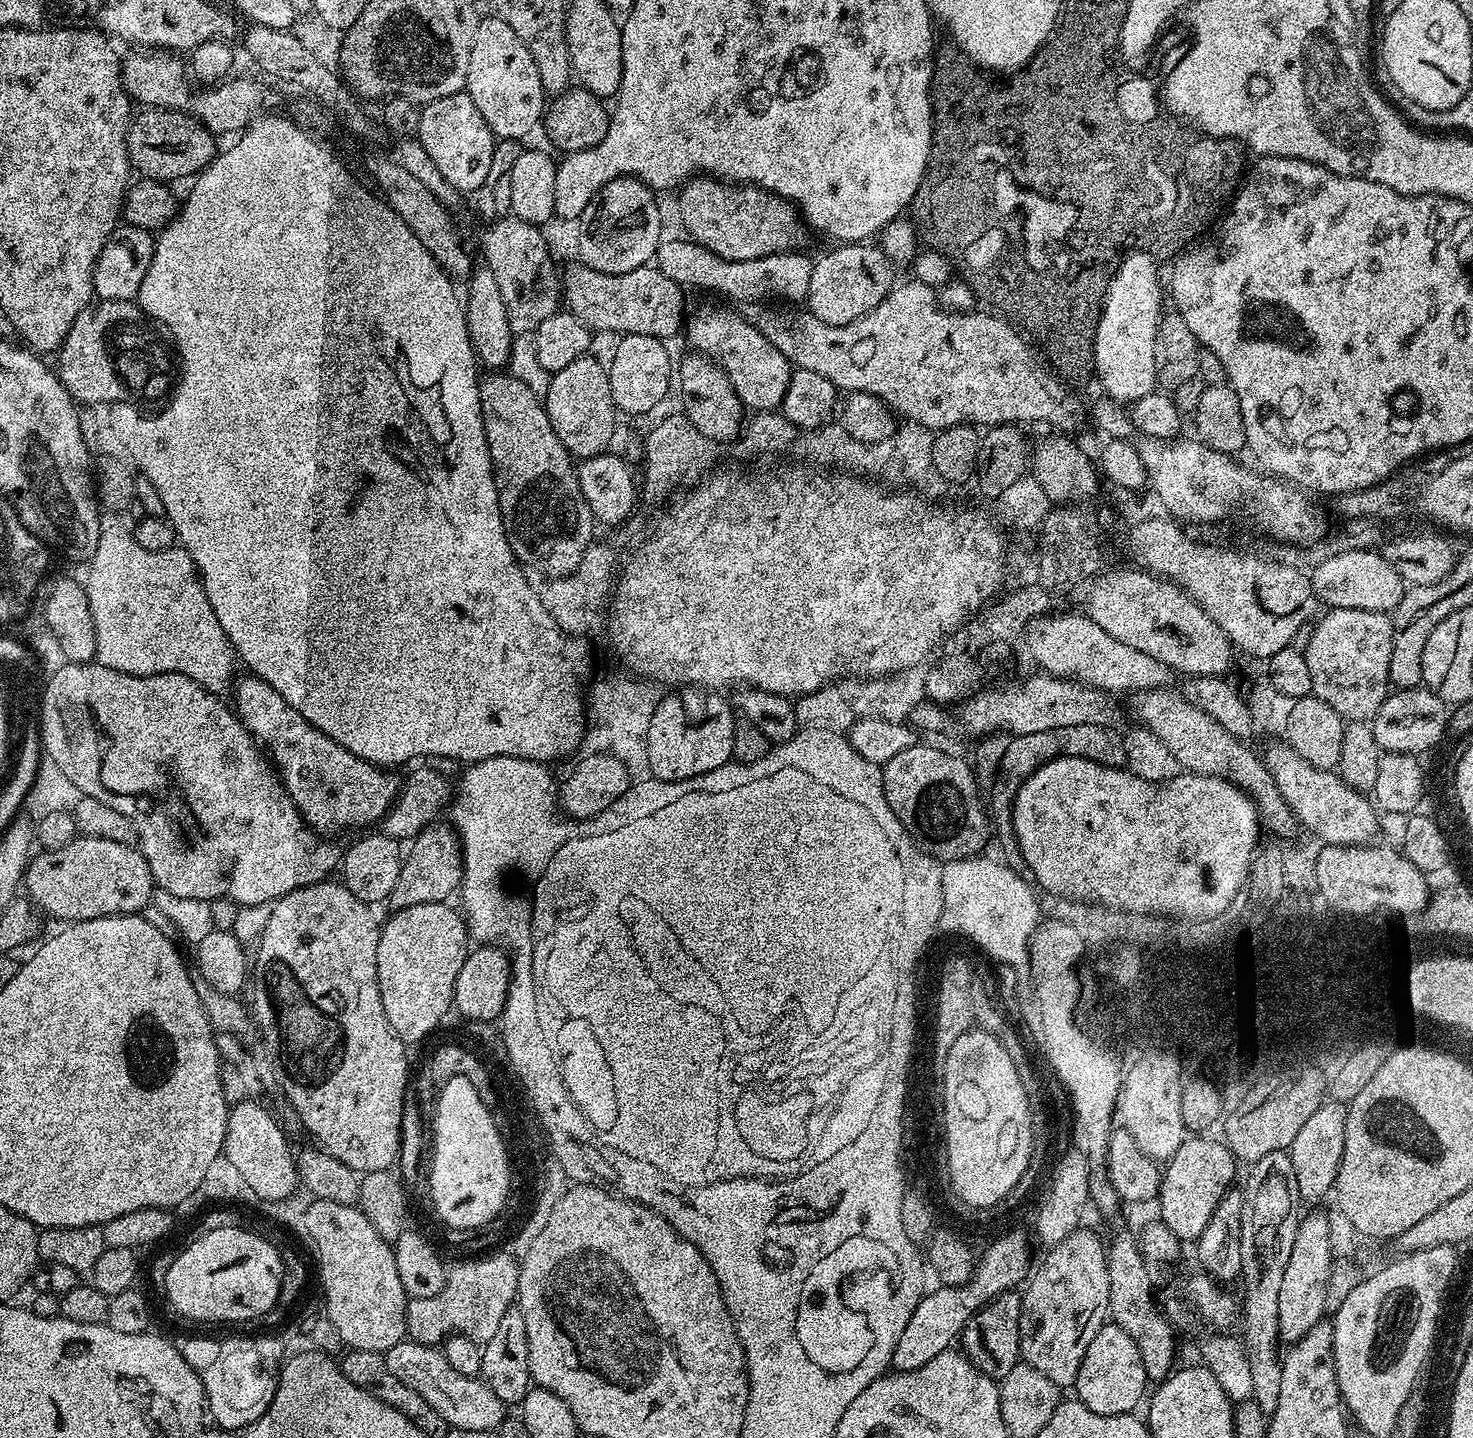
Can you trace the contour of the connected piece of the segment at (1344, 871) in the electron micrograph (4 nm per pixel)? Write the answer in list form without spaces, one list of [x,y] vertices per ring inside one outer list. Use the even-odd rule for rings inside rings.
[[[1326,845],[1320,860],[1320,884],[1323,894],[1338,899],[1345,915],[1372,918],[1377,910],[1416,910],[1422,906],[1424,896],[1432,896],[1427,875],[1399,849],[1390,846]]]

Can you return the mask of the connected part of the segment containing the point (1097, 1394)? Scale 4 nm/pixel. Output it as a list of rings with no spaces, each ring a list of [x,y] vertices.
[[[1104,1323],[1098,1334],[1094,1334],[1090,1346],[1086,1346],[1086,1354],[1082,1354],[1074,1385],[1075,1399],[1081,1400],[1087,1408],[1094,1410],[1094,1414],[1132,1414],[1137,1411],[1140,1399],[1141,1404],[1145,1399],[1148,1387],[1150,1388],[1150,1381],[1146,1366],[1142,1366],[1142,1354],[1138,1354],[1138,1346],[1134,1346],[1130,1334],[1126,1334],[1126,1330],[1116,1324]]]

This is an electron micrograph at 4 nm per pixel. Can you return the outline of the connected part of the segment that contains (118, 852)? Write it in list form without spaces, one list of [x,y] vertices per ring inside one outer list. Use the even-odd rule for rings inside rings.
[[[80,834],[62,849],[41,851],[33,855],[24,874],[23,887],[26,892],[28,888],[27,899],[45,917],[53,916],[56,920],[64,920],[60,922],[75,922],[143,913],[152,903],[154,881],[150,874],[150,866],[139,847],[122,842],[110,842],[110,838],[94,838]]]

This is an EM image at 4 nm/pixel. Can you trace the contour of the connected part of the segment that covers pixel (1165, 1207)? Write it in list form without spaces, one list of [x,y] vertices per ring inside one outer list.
[[[1200,1134],[1189,1135],[1162,1168],[1158,1220],[1181,1242],[1195,1242],[1202,1230],[1206,1230],[1206,1222],[1210,1222],[1214,1206],[1218,1206],[1218,1202],[1222,1202],[1222,1198],[1233,1187],[1232,1179],[1238,1167],[1238,1161],[1227,1144],[1219,1139],[1203,1139],[1206,1138]]]

